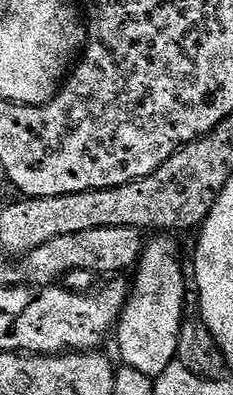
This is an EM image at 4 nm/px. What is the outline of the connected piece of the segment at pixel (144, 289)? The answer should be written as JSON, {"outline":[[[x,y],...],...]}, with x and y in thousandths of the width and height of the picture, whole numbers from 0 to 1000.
{"outline":[[[665,597],[665,603],[627,615],[614,625],[614,648],[597,656],[588,666],[588,686],[597,684],[597,696],[579,704],[579,724],[558,727],[545,770],[528,777],[524,797],[502,818],[502,856],[511,846],[511,896],[528,909],[519,909],[524,924],[549,927],[554,932],[588,932],[588,942],[614,942],[622,952],[639,952],[648,959],[687,957],[708,942],[708,932],[725,932],[738,916],[755,914],[755,896],[764,891],[764,856],[777,851],[781,830],[794,818],[794,800],[785,800],[785,782],[803,775],[803,724],[811,734],[811,714],[785,706],[785,673],[768,666],[768,623],[747,613],[747,600],[734,597]]]}

